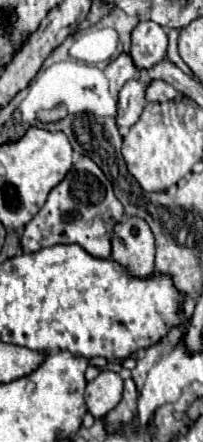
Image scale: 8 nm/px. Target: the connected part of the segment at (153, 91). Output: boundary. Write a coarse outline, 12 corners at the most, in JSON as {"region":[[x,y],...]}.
{"region":[[150,81],[146,101],[170,101],[178,93],[168,83]]}

